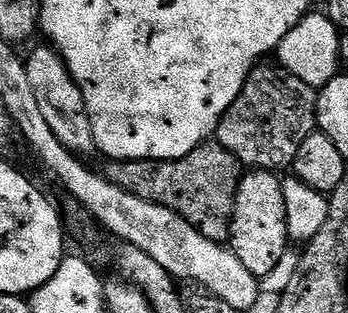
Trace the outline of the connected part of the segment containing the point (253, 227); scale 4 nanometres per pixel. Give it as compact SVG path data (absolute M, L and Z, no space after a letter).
M257 169L247 170L238 180L228 246L236 253L236 257L240 257L240 262L246 266L248 273L260 281L266 281L281 265L282 258L286 255L286 243L290 239L281 185L282 179L275 172Z

